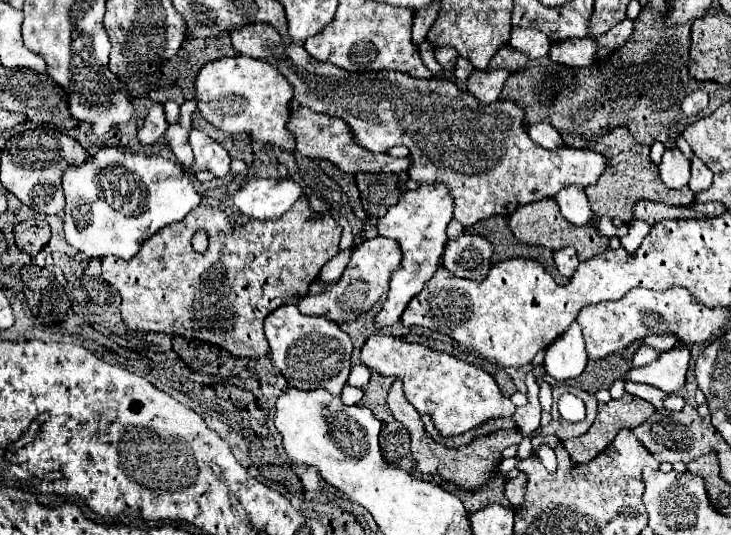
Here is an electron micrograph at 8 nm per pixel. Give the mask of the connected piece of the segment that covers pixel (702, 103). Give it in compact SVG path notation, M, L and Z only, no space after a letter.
M696 90L692 94L688 94L682 102L682 112L686 116L692 116L692 114L698 114L702 108L706 108L708 104L708 94L704 90Z

